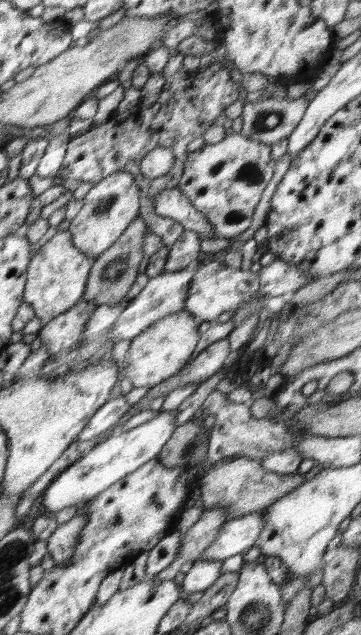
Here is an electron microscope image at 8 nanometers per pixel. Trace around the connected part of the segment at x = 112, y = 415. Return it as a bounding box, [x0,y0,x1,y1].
[76,395,130,441]

